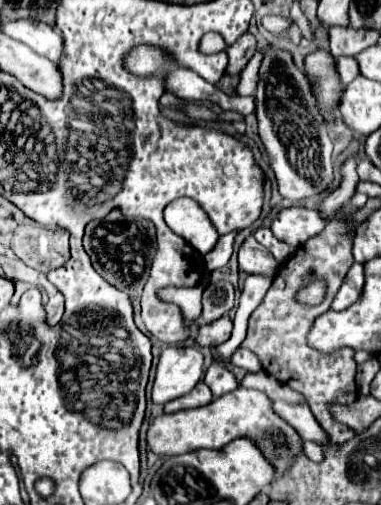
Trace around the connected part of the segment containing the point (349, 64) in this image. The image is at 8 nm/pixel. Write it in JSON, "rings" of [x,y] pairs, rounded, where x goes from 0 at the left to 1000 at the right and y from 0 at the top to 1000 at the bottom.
{"rings":[[[885,115],[885,135],[895,139],[895,158],[911,166],[942,150],[942,131],[932,115]]]}

